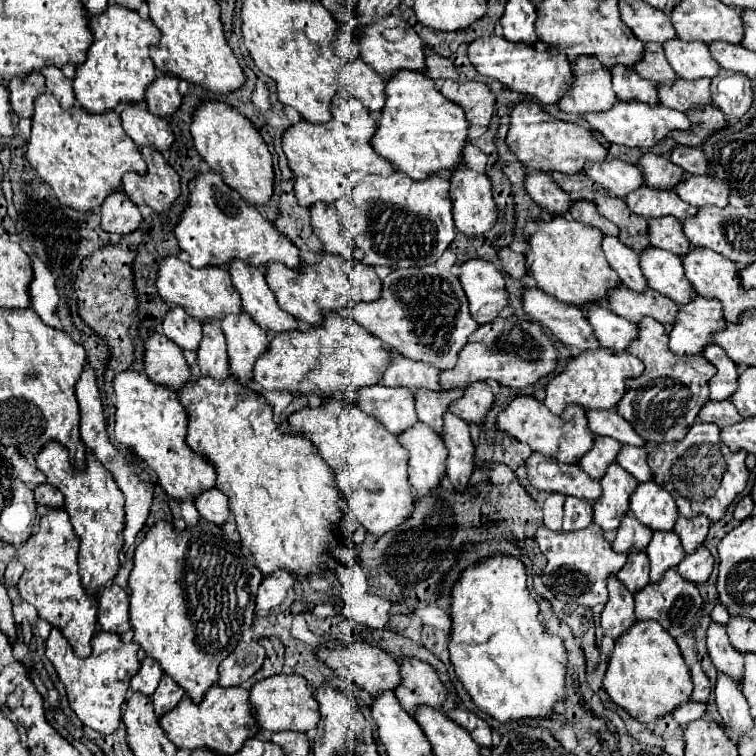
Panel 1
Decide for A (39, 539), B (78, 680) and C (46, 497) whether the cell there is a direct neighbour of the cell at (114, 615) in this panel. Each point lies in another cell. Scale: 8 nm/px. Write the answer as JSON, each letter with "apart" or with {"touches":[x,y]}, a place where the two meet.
{"A":{"touches":[97,611]},"B":{"touches":[108,631]},"C":"apart"}

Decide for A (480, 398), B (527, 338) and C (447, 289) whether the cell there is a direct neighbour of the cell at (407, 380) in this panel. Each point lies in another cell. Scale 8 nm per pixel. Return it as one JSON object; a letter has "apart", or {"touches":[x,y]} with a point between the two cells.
{"A":"apart","B":{"touches":[438,380]},"C":{"touches":[415,359]}}

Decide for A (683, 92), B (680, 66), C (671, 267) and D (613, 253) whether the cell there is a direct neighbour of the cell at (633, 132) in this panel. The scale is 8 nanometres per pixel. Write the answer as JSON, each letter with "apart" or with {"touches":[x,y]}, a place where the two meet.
{"A":{"touches":[670,108]},"B":"apart","C":"apart","D":"apart"}

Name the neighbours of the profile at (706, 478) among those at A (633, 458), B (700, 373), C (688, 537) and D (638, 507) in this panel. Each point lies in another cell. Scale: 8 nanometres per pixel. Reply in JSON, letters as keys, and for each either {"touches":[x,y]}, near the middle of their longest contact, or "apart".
{"A":{"touches":[648,464]},"B":{"touches":[676,440]},"C":{"touches":[696,515]},"D":{"touches":[669,492]}}

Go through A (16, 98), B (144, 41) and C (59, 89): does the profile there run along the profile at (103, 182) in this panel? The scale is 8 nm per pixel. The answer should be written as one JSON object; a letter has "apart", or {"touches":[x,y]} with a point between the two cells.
{"A":{"touches":[34,100]},"B":{"touches":[94,112]},"C":{"touches":[59,102]}}

